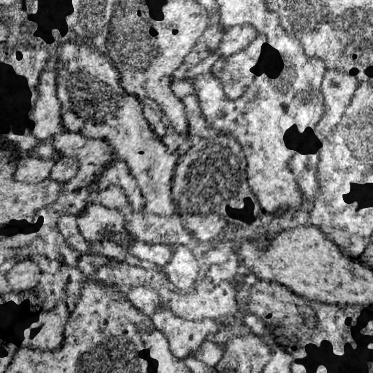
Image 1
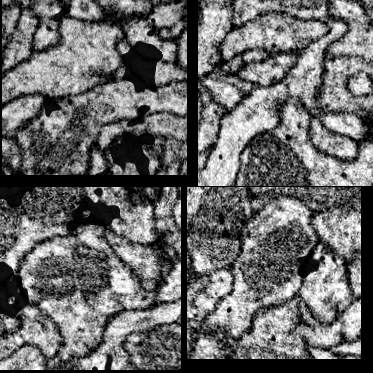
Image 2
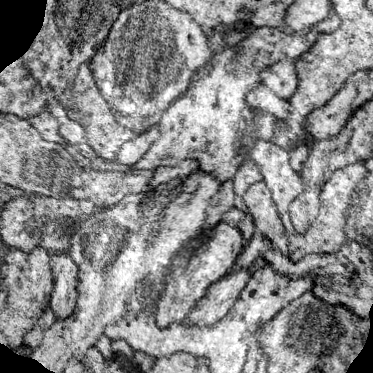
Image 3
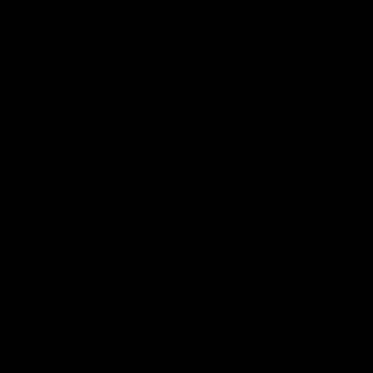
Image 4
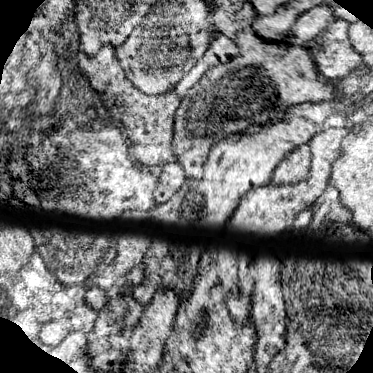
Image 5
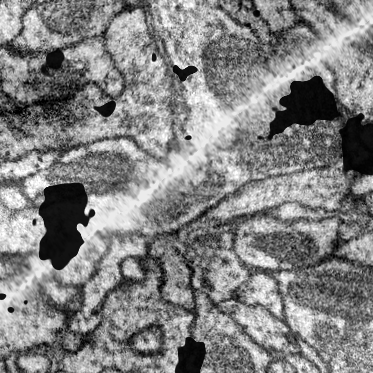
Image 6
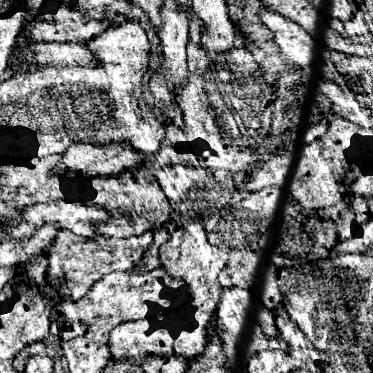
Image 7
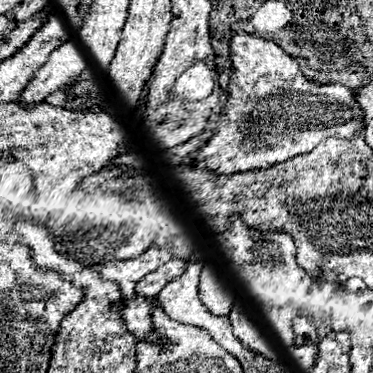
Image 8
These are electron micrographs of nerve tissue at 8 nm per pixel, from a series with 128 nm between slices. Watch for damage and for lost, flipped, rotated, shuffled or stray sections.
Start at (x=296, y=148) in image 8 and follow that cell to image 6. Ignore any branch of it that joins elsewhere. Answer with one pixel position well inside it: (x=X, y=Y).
(x=144, y=107)

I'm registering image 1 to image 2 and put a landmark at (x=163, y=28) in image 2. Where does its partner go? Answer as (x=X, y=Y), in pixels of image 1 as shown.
(x=200, y=233)

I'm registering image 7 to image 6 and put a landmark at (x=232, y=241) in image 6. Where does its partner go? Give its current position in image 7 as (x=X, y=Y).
(x=257, y=225)

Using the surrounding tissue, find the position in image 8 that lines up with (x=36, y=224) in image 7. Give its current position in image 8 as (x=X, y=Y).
(x=315, y=241)

